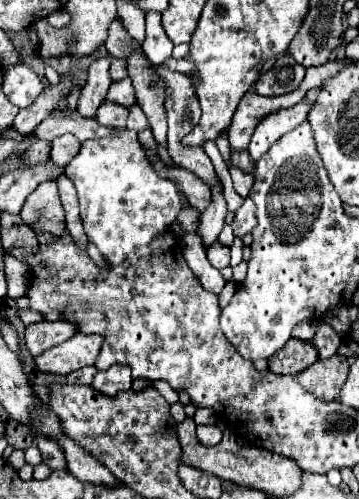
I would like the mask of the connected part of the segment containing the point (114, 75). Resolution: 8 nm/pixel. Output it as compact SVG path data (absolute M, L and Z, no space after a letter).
M113 60L113 62L111 62L111 68L109 68L109 74L111 74L111 80L113 80L113 82L127 78L129 74L127 74L127 64L125 64L125 60Z

